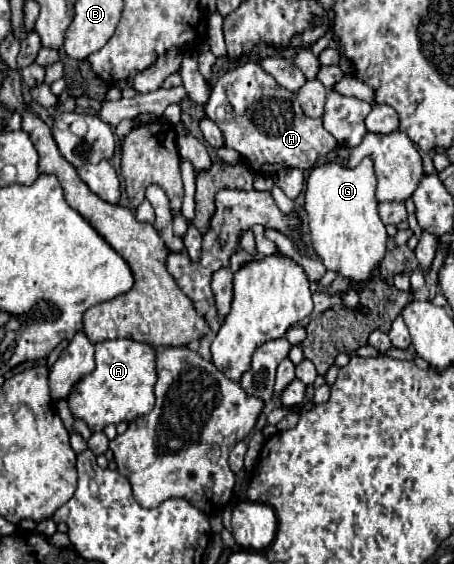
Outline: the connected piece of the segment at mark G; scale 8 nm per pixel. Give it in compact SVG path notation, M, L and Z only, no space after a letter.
M365 158L353 170L339 166L337 162L315 166L307 178L305 210L309 218L311 242L323 266L351 282L365 282L383 260L387 242L385 224L377 214L371 158Z

